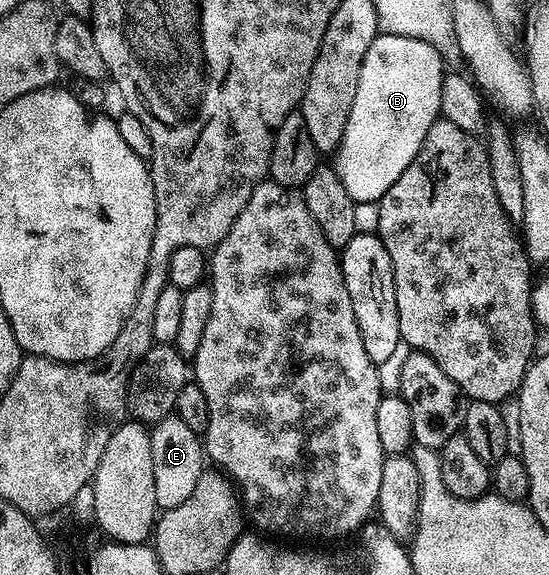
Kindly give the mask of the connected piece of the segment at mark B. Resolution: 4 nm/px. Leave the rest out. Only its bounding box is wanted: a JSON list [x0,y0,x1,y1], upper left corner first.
[333,32,444,202]

